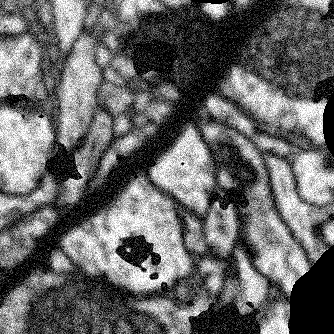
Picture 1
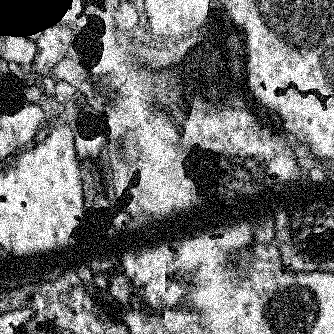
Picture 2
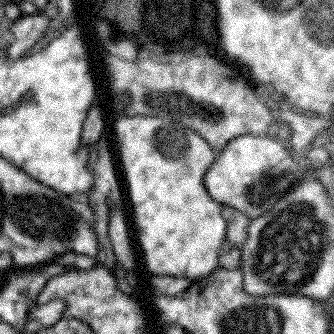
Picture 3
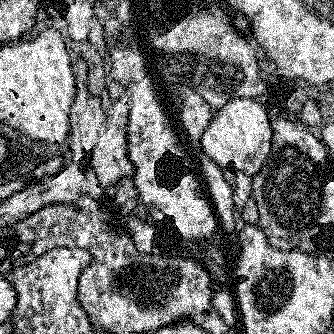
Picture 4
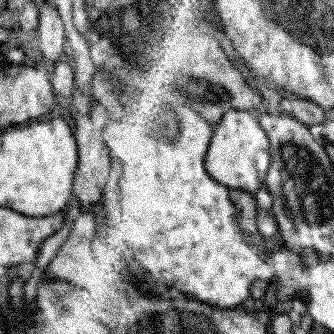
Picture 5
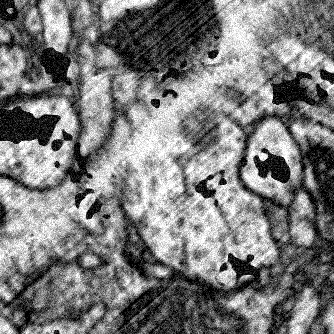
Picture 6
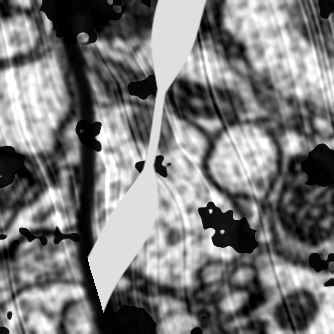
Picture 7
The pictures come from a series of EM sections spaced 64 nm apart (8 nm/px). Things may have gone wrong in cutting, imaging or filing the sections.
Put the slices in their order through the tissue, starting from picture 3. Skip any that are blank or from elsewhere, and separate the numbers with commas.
3, 2, 4, 7, 5, 6, 1

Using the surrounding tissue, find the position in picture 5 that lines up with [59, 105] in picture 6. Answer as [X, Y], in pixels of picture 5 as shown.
[55, 135]

